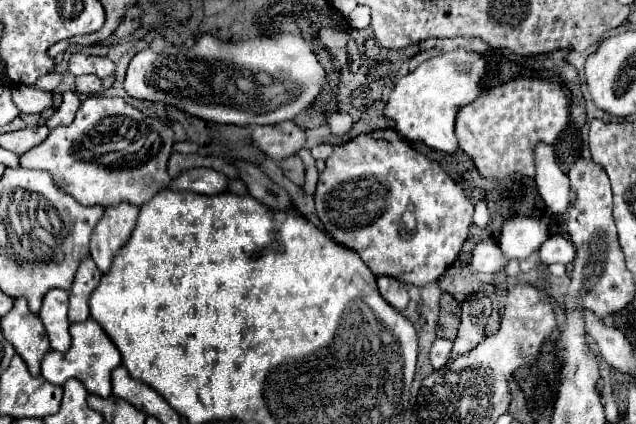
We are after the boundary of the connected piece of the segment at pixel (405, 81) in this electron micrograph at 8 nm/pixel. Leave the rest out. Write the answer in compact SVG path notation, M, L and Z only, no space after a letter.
M454 50L434 56L422 62L414 72L400 78L384 106L384 118L394 122L394 130L404 140L420 140L432 150L452 154L458 148L454 136L454 120L460 106L478 98L482 86L480 78L486 72L486 60L482 54Z

